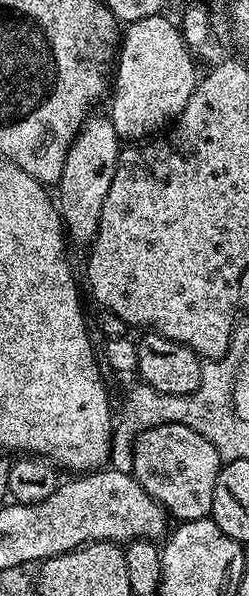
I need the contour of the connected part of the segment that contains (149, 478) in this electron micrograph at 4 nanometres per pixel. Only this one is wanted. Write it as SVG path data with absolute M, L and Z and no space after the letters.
M170 422L160 426L147 427L134 439L133 445L135 445L135 451L131 454L132 467L130 466L130 469L133 471L135 479L142 484L145 492L149 492L149 496L153 496L153 500L157 500L163 505L164 510L172 519L188 522L210 515L213 504L213 488L217 484L221 459L217 448L213 448L213 444L209 440L205 440L205 436L193 432L193 428L185 428L185 424Z

